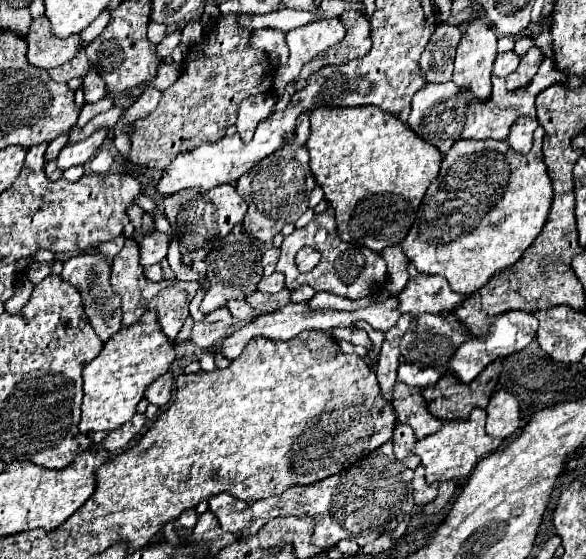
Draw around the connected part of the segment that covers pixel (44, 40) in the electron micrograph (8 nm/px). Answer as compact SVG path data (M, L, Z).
M43 16L31 22L31 32L27 34L25 42L29 46L27 50L29 64L41 70L61 66L79 52L79 34L75 34L73 38L61 40L51 32L49 20L45 20Z

